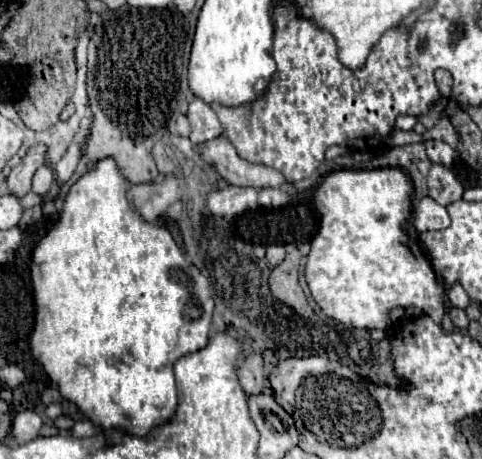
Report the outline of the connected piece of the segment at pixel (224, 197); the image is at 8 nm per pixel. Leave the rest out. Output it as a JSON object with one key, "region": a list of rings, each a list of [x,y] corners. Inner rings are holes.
{"region":[[[229,185],[225,189],[219,189],[215,193],[209,193],[207,197],[207,209],[211,215],[219,217],[231,217],[231,215],[241,215],[257,203],[259,191],[253,187],[235,187]]]}

